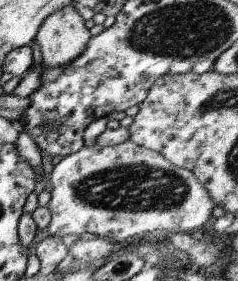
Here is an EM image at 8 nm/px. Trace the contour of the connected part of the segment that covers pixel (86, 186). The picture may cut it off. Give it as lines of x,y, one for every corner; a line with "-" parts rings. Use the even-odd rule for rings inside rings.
126,140
115,146
98,147
97,144
83,146
76,153
63,157
55,166
50,166
48,181
51,185
47,209
51,221
46,229
49,236
59,238
79,236
83,233
97,235
109,240
115,246
129,241
144,240
169,233
191,234
199,230
211,216
212,209
218,204
195,179
195,175
182,168
174,167
161,155

